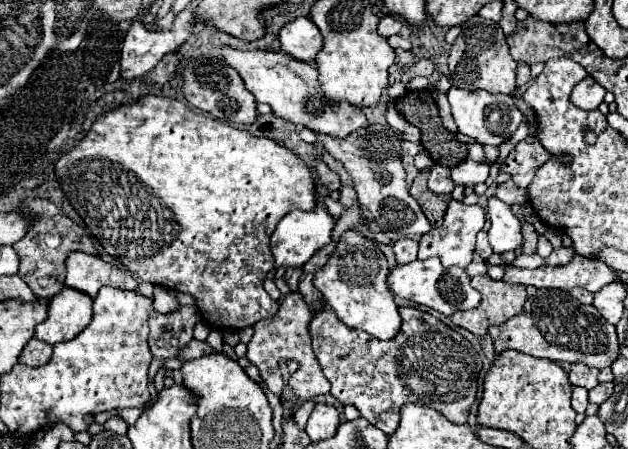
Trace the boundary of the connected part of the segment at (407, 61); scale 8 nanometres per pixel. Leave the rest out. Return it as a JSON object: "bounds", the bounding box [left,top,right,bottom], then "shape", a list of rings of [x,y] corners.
{"bounds":[390,49,416,75],"shape":[[[396,49],[396,61],[394,61],[394,65],[390,67],[390,73],[394,75],[396,71],[402,71],[404,67],[412,65],[414,61],[416,61],[416,57],[412,55],[412,51],[404,51],[404,49]]]}

